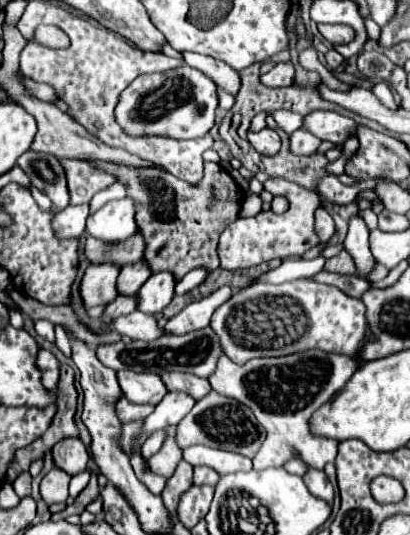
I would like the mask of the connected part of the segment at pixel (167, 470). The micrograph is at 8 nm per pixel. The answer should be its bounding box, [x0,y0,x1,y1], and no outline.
[149,426,181,478]

